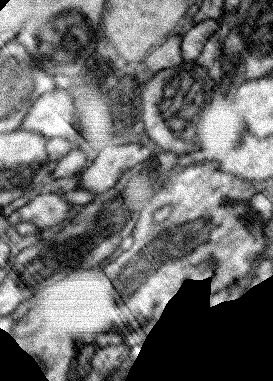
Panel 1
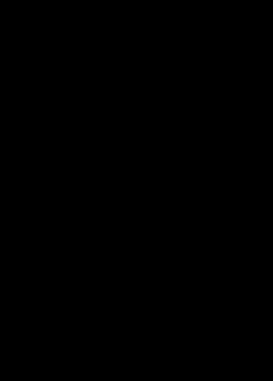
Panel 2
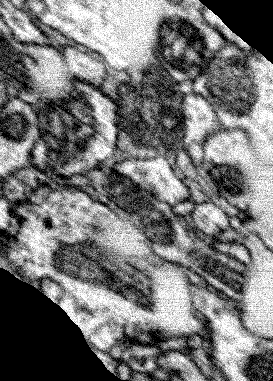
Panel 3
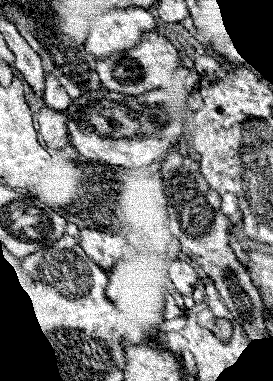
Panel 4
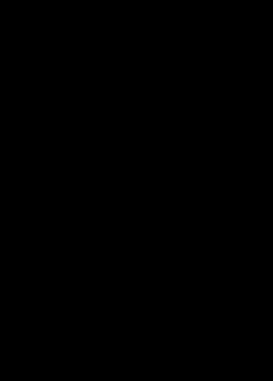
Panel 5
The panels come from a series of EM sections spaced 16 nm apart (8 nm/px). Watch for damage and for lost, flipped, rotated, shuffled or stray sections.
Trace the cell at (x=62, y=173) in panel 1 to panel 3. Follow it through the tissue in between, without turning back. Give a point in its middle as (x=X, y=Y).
(x=187, y=169)

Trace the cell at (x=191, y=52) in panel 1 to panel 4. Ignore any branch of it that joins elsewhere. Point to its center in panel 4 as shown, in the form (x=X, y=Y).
(x=54, y=95)

